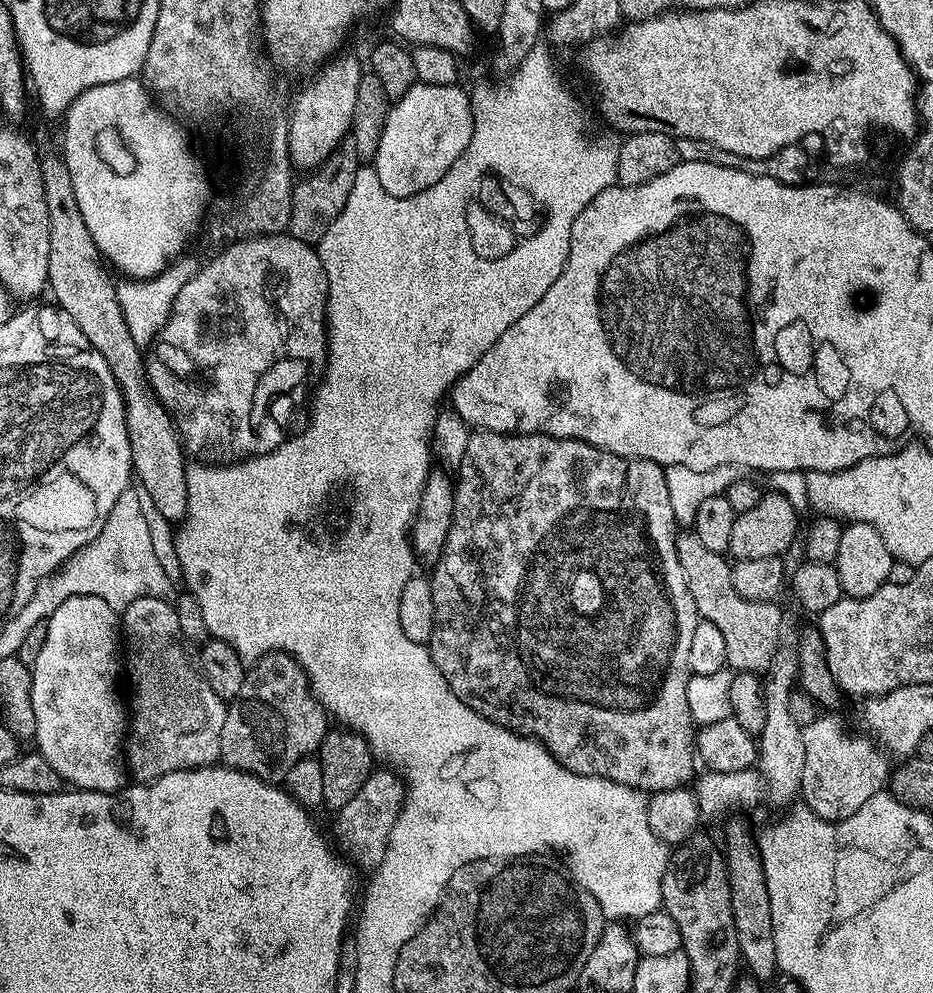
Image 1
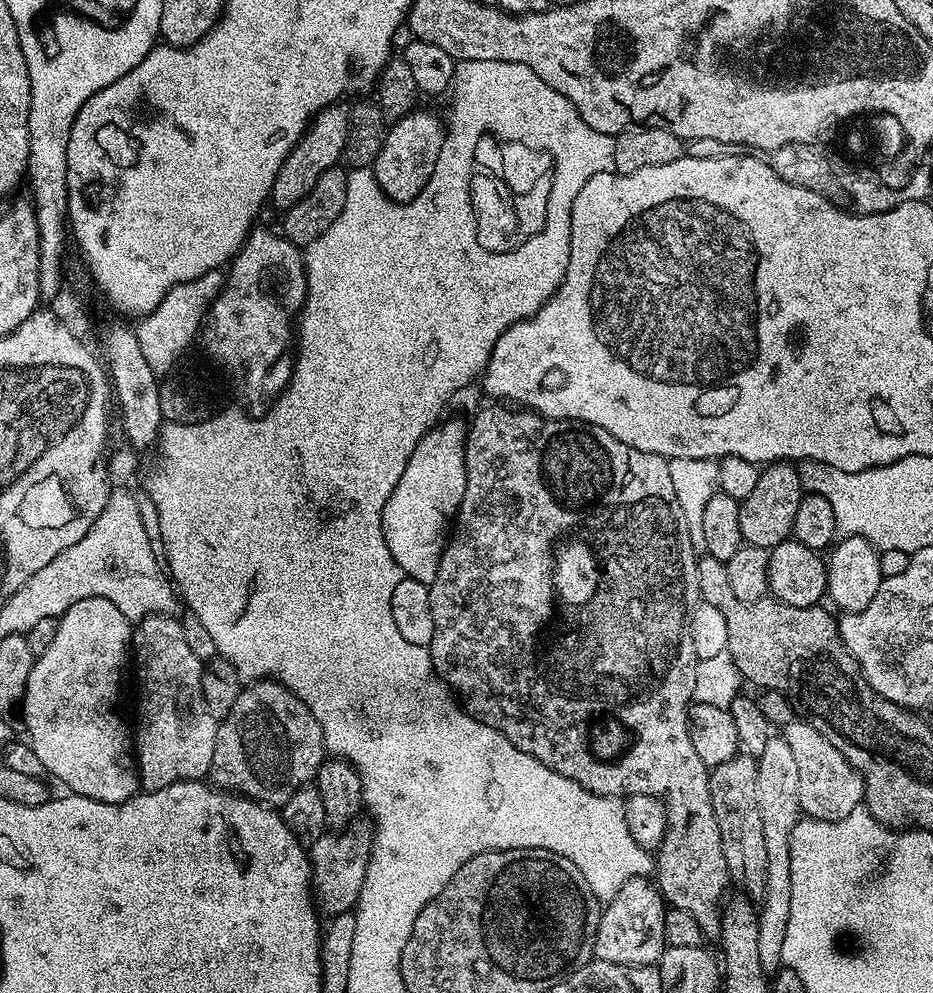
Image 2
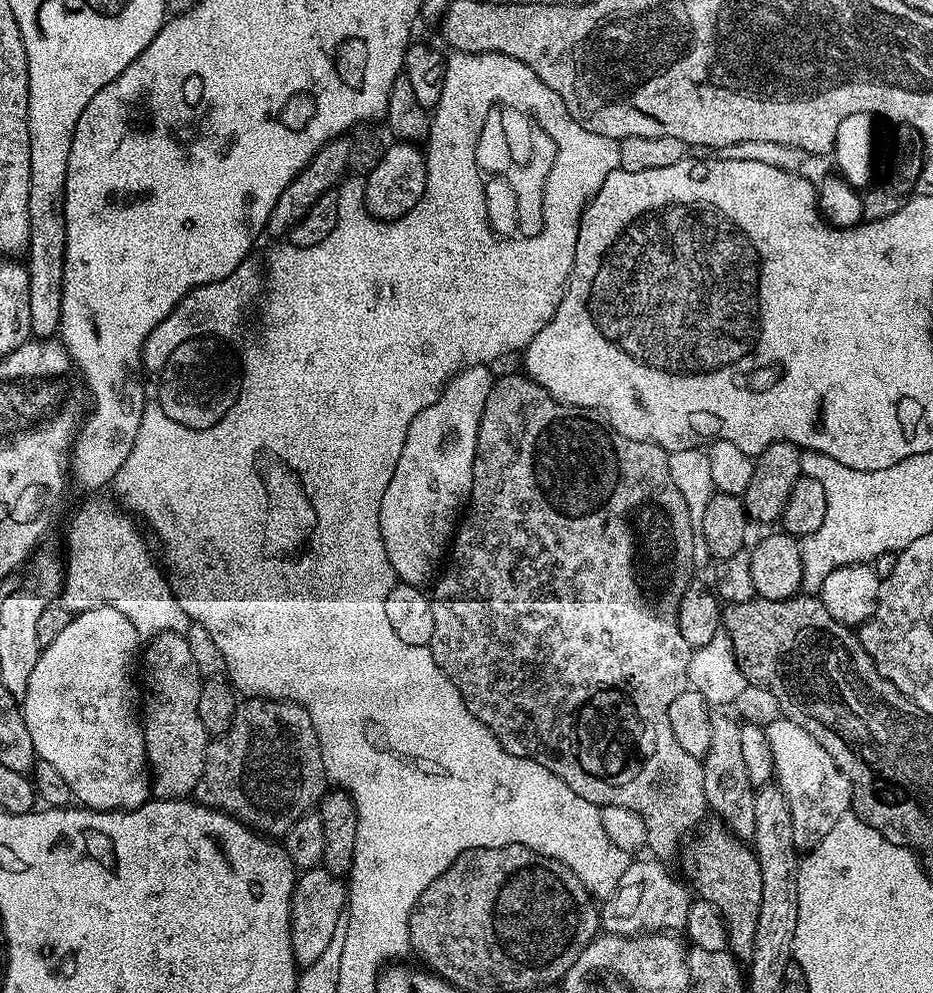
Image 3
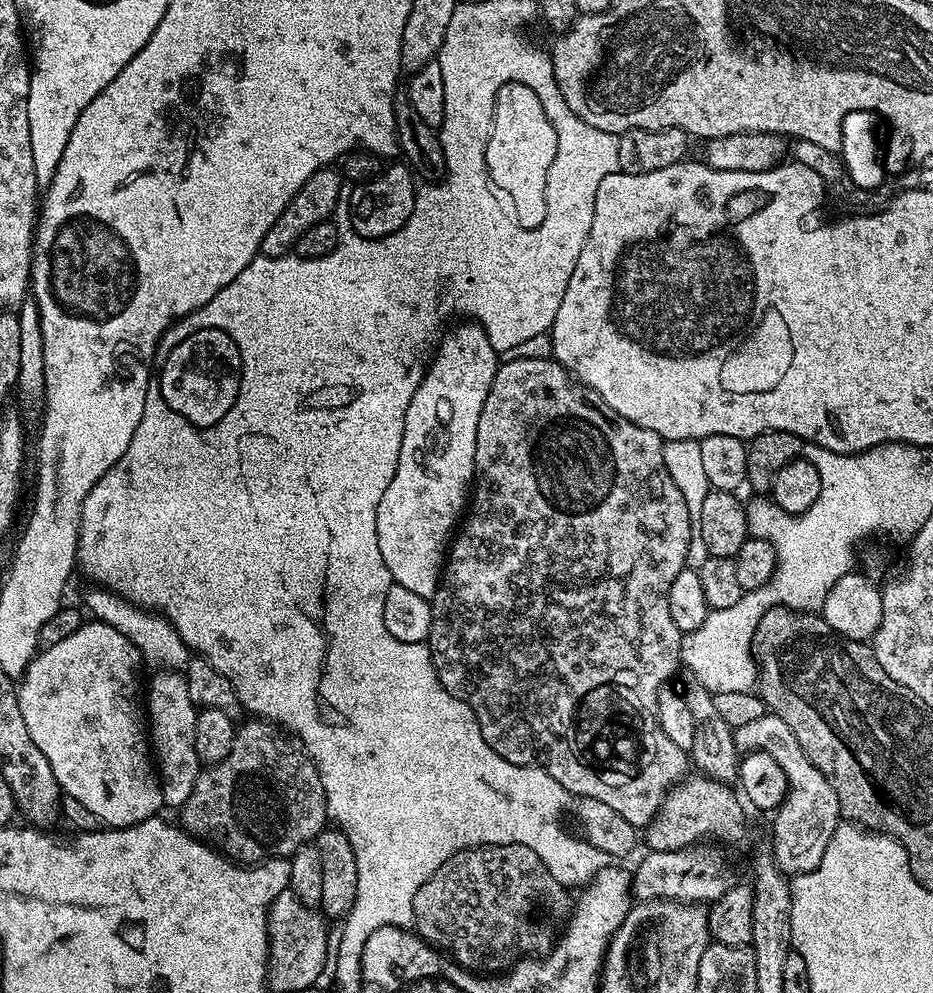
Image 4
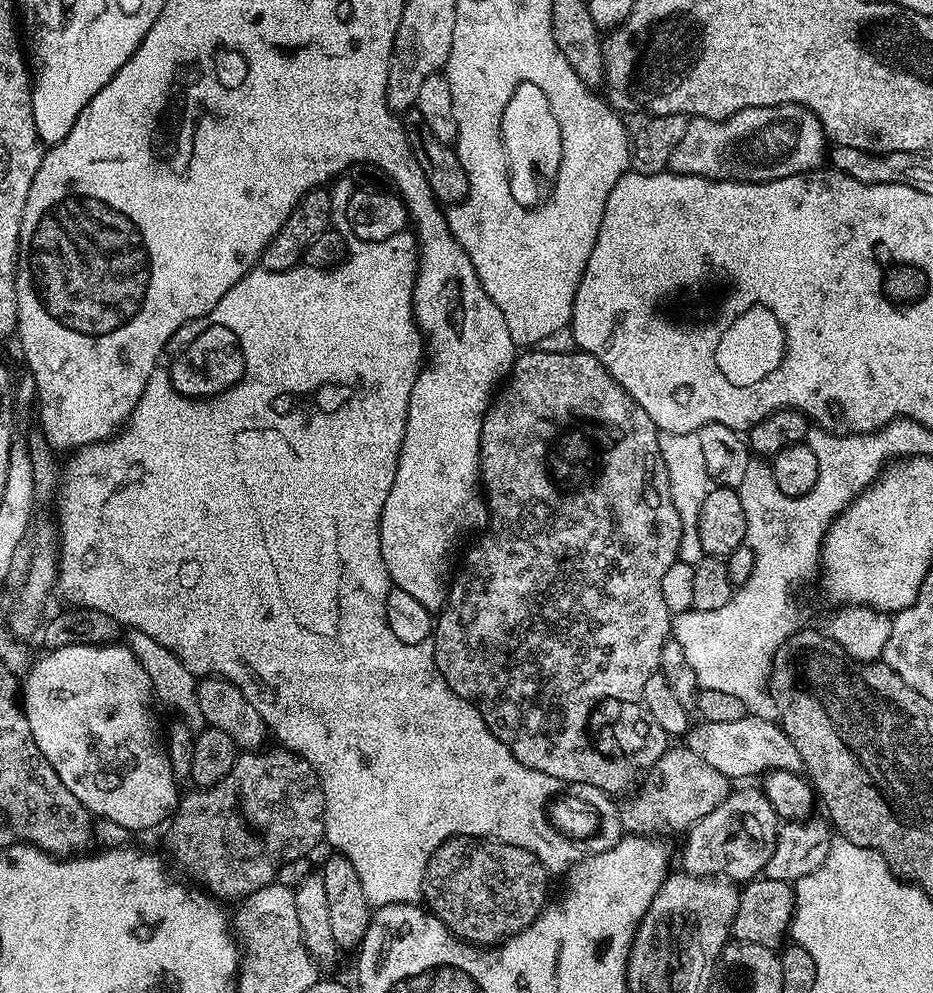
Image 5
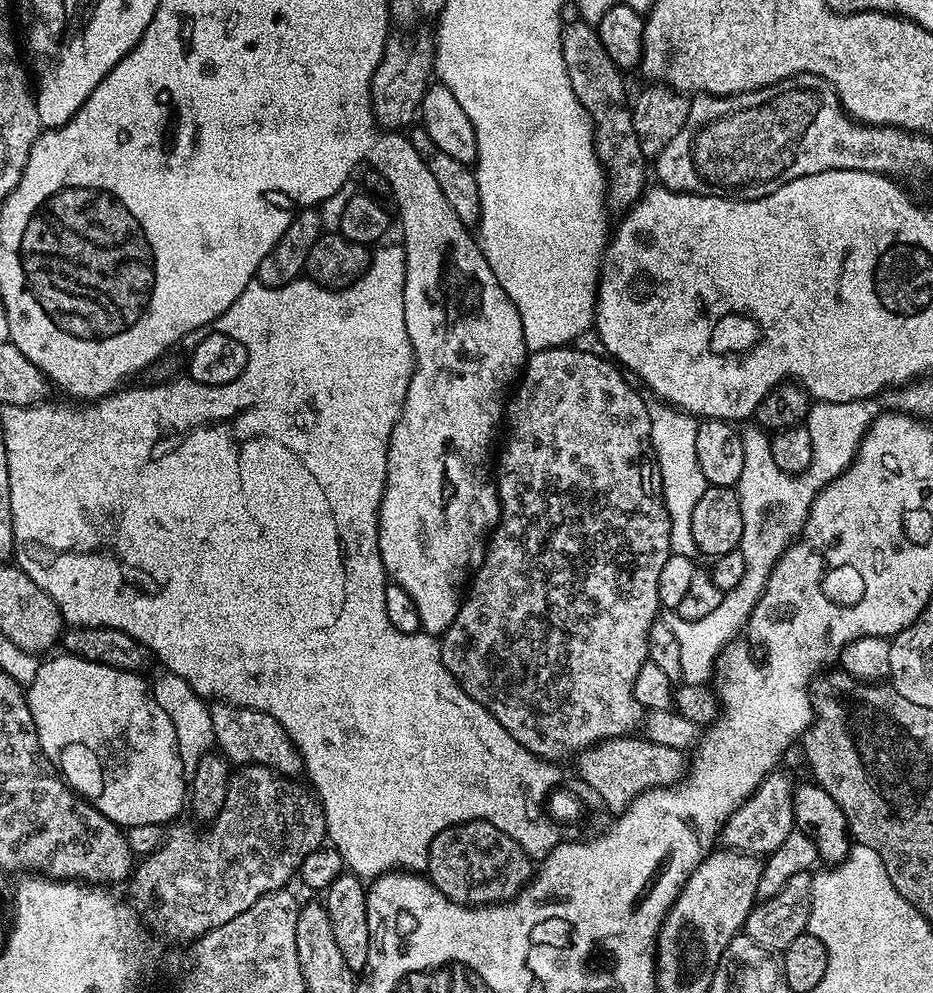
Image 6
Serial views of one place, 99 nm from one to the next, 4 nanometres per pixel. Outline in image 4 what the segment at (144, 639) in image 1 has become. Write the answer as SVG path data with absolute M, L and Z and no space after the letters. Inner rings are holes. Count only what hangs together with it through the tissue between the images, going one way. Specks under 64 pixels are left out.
M180 670L153 671L152 681L146 684L146 728L150 733L150 748L160 777L160 789L165 805L170 809L183 808L202 765L194 746L194 726L198 705L190 698L188 678Z

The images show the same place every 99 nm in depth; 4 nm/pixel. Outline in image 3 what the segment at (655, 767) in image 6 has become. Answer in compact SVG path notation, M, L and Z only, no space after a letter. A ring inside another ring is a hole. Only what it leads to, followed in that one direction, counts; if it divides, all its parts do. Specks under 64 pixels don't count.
M728 830L708 832L690 840L683 845L682 856L684 852L684 868L695 895L719 910L728 928L728 948L732 955L751 957L756 948L758 910L762 910L762 870L755 851Z

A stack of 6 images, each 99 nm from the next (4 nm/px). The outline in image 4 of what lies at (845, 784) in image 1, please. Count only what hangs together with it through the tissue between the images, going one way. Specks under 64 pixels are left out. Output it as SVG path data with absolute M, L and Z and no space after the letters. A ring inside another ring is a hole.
M765 714L758 722L749 722L747 726L735 728L736 747L741 753L765 752L782 766L788 779L788 832L776 832L772 836L770 851L781 872L791 878L801 876L822 862L822 854L826 854L826 846L834 834L834 830L842 823L838 794L830 786L826 774L810 762L810 758L798 746L798 738L794 738L794 730L782 722L782 718Z

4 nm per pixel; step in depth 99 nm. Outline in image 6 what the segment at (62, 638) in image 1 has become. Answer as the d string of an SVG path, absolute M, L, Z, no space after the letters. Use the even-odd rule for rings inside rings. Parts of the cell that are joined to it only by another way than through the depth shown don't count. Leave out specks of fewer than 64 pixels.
M61 654L53 660L48 660L39 665L32 684L27 685L26 695L30 714L34 718L34 726L38 734L40 751L47 754L49 760L56 765L59 775L64 777L65 784L78 796L83 796L89 804L97 808L106 818L110 818L119 824L121 829L127 830L134 826L146 826L154 823L161 826L175 821L180 811L186 808L186 773L182 766L182 758L178 754L178 738L174 734L174 722L170 722L170 717L166 715L166 710L158 706L158 702L153 698L150 691L149 681L143 680L139 671L128 672L126 669L115 669L114 666L99 664L88 661L86 658Z

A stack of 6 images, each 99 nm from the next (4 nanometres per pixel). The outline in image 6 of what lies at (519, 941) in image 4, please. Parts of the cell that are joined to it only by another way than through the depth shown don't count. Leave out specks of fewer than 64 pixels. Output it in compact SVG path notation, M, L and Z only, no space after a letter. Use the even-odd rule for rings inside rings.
M471 820L442 830L430 842L426 875L443 896L456 904L502 904L514 899L528 885L534 875L534 861L498 826L485 820Z

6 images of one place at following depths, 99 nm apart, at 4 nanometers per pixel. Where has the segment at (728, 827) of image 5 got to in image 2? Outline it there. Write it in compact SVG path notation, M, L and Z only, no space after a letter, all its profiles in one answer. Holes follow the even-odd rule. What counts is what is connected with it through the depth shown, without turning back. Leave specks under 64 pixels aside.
M651 879L627 880L618 890L618 894L614 894L614 898L603 905L596 931L595 959L617 966L643 965L644 940L661 939L665 913L666 901Z

